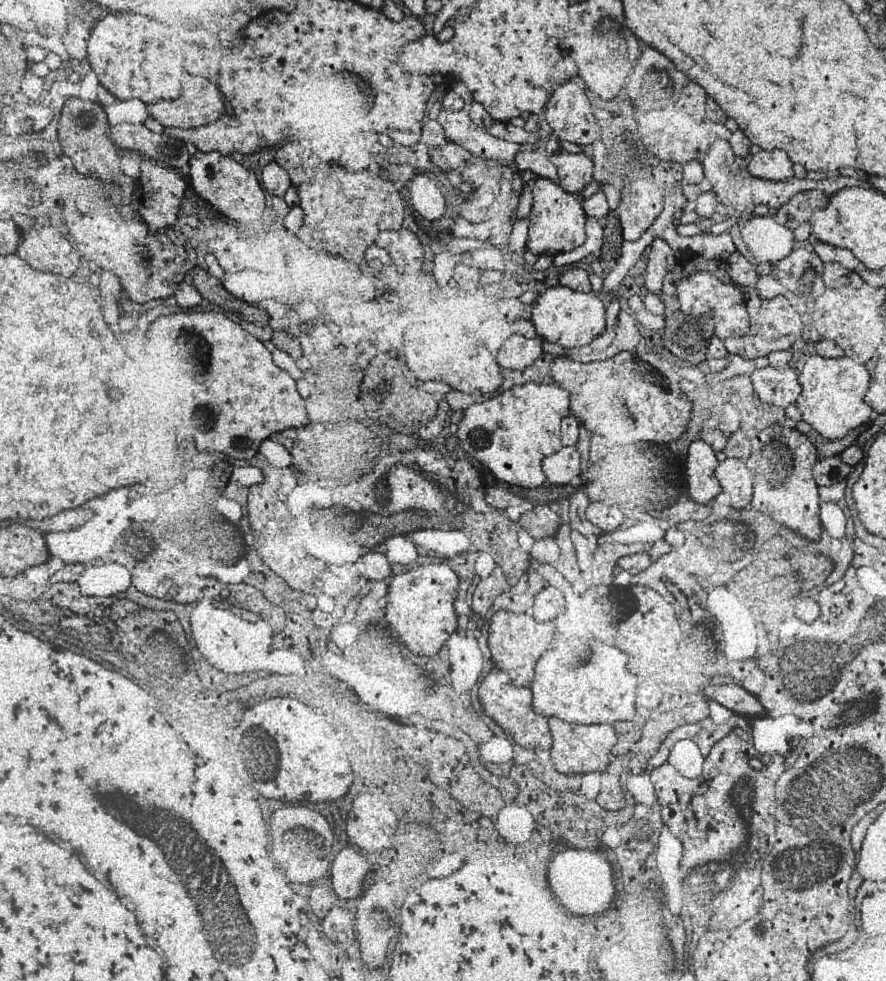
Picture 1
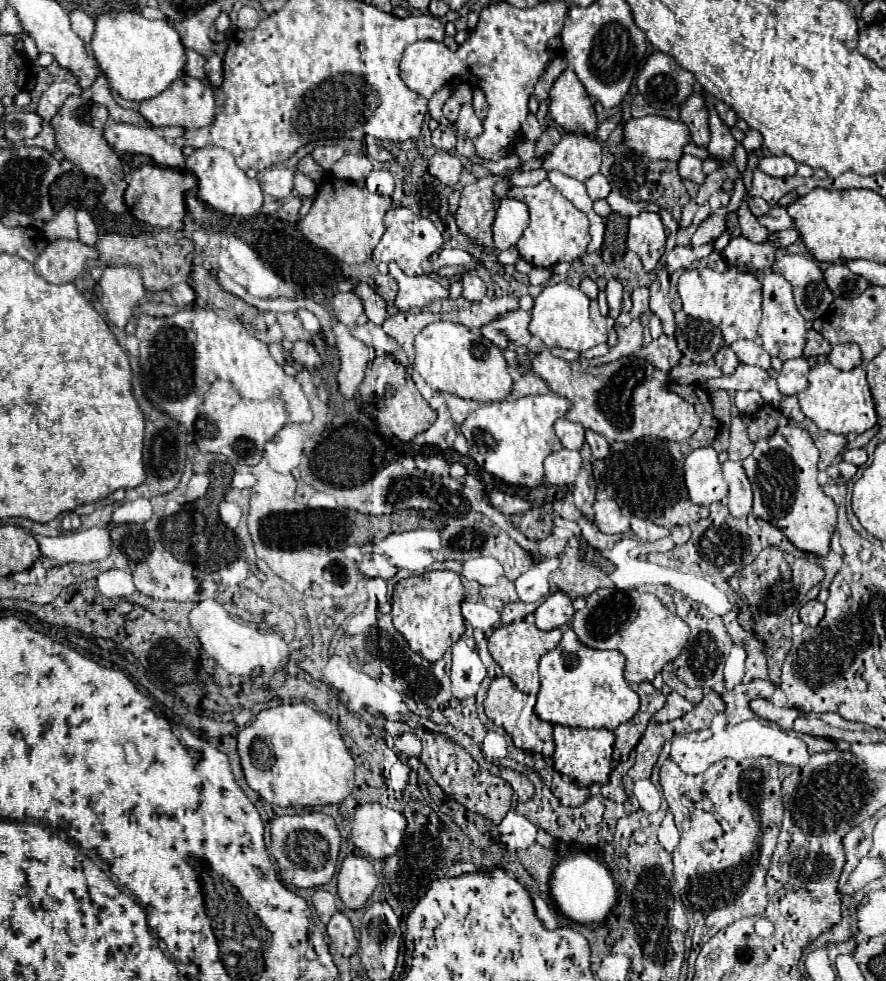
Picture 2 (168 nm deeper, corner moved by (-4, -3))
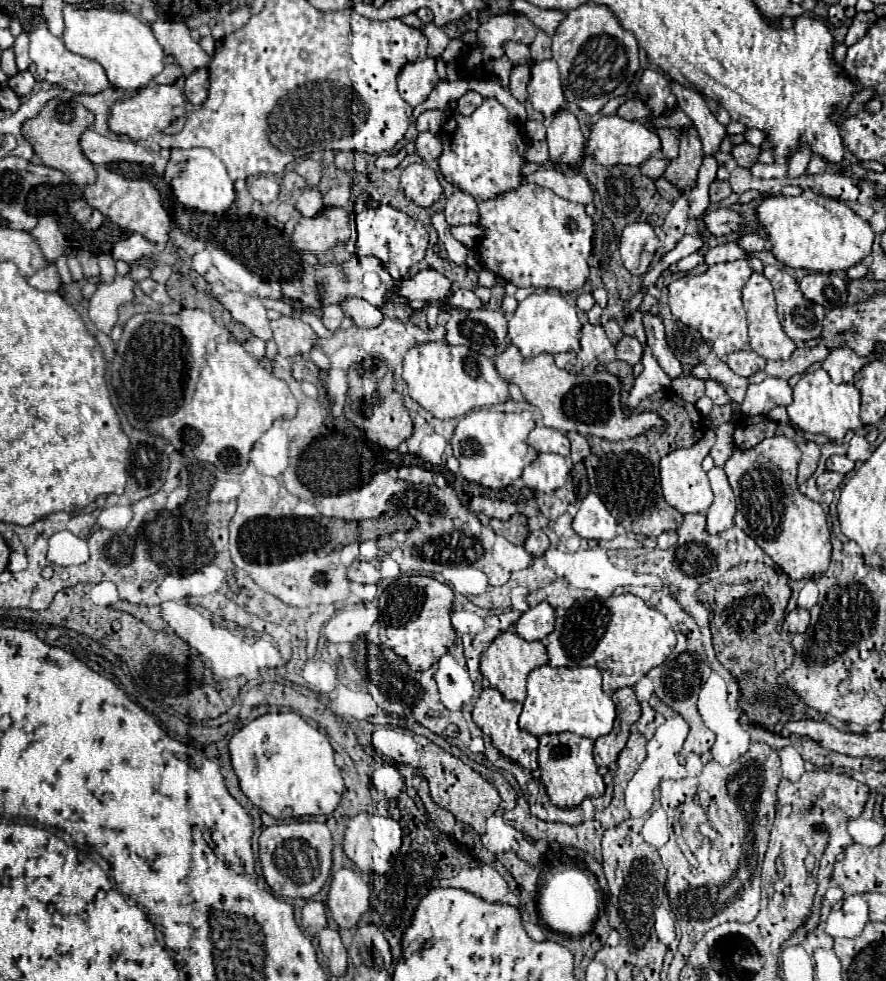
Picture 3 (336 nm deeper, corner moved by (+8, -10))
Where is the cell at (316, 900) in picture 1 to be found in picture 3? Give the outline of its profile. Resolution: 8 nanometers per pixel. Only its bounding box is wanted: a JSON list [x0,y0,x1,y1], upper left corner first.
[302,901,326,935]

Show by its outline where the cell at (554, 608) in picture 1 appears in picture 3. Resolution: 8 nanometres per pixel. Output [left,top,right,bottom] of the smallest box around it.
[516,603,554,641]

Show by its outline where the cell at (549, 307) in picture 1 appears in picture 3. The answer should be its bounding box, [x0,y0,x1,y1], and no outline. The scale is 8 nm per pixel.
[508,291,582,357]

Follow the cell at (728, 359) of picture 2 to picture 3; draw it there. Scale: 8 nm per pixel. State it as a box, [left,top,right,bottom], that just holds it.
[706,381,728,405]

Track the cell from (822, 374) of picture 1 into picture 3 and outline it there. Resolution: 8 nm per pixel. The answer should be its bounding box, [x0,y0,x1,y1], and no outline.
[788,369,862,441]

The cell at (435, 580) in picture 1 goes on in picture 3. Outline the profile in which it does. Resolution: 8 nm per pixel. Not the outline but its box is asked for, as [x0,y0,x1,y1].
[380,575,456,671]

